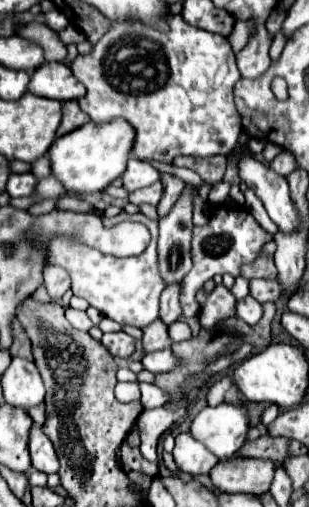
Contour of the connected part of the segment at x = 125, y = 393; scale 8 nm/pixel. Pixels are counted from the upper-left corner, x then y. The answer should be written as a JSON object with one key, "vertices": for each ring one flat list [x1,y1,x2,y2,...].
{"vertices":[[117,382,115,398,119,402,133,402,139,400,139,384,137,382]]}

